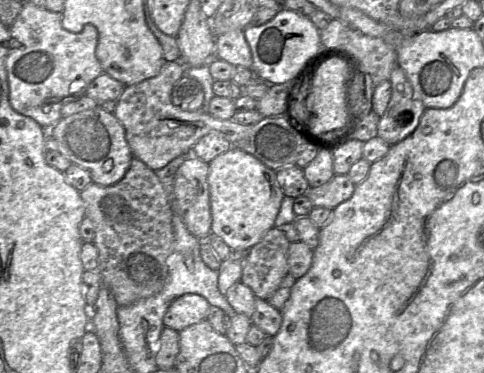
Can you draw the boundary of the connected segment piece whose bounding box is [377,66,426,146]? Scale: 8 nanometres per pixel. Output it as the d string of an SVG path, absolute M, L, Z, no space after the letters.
M399 66L393 69L389 80L391 98L380 117L377 136L391 146L414 132L426 108Z

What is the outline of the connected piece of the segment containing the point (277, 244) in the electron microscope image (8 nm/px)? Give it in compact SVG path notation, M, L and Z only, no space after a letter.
M273 227L248 250L240 281L253 291L256 298L268 300L289 273L289 246L285 234Z

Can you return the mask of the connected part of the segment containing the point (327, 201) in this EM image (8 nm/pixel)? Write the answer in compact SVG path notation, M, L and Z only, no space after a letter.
M334 175L326 184L309 188L308 196L314 207L334 209L348 200L355 190L355 184L347 175Z

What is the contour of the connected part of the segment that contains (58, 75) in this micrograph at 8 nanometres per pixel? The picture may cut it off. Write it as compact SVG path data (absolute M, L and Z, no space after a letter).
M30 1L22 4L22 10L9 27L9 52L5 59L9 103L16 112L32 118L45 130L50 130L61 119L63 105L84 95L90 83L103 73L95 55L98 32L91 24L86 24L78 33L69 32L62 27L61 13L48 11L42 5Z

